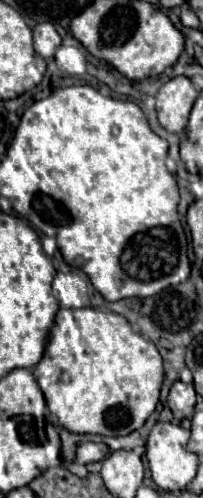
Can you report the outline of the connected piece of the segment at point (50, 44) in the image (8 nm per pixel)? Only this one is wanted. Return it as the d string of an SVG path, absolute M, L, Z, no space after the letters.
M42 22L34 26L34 50L42 56L42 58L52 58L56 48L60 46L60 34L56 32L54 24L50 22Z

